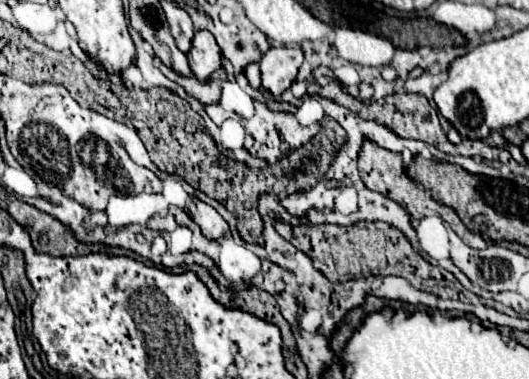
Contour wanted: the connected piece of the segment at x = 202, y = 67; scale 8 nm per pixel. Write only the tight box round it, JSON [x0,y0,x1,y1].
[187,29,221,81]

